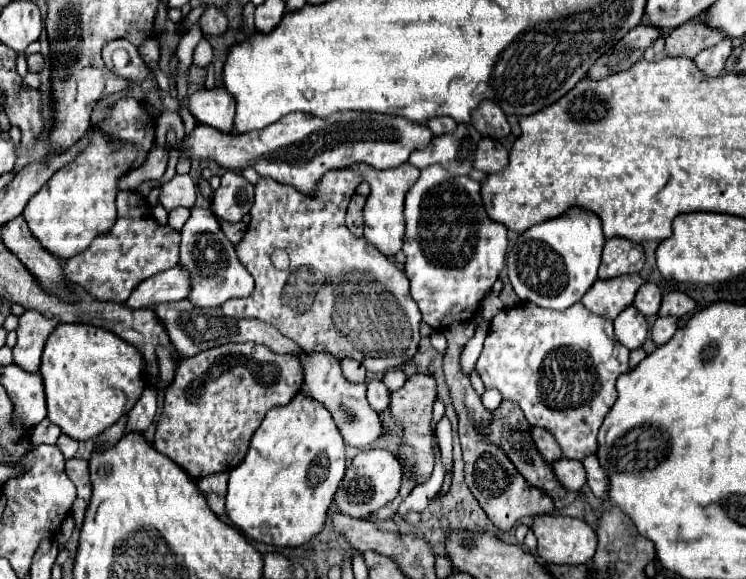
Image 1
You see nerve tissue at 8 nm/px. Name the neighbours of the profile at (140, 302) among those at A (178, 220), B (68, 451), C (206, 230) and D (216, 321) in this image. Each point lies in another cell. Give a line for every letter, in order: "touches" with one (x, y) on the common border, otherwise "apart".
A: apart
B: apart
C: touches (189, 278)
D: touches (168, 303)

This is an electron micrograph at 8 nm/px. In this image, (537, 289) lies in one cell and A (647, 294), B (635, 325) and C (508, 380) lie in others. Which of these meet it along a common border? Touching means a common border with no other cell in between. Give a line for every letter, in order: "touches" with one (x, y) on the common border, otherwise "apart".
A: apart
B: apart
C: touches (548, 308)

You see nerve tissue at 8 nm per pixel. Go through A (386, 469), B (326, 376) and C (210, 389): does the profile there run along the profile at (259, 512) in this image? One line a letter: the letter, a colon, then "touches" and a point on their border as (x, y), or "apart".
A: touches (338, 485)
B: touches (328, 411)
C: touches (258, 426)

